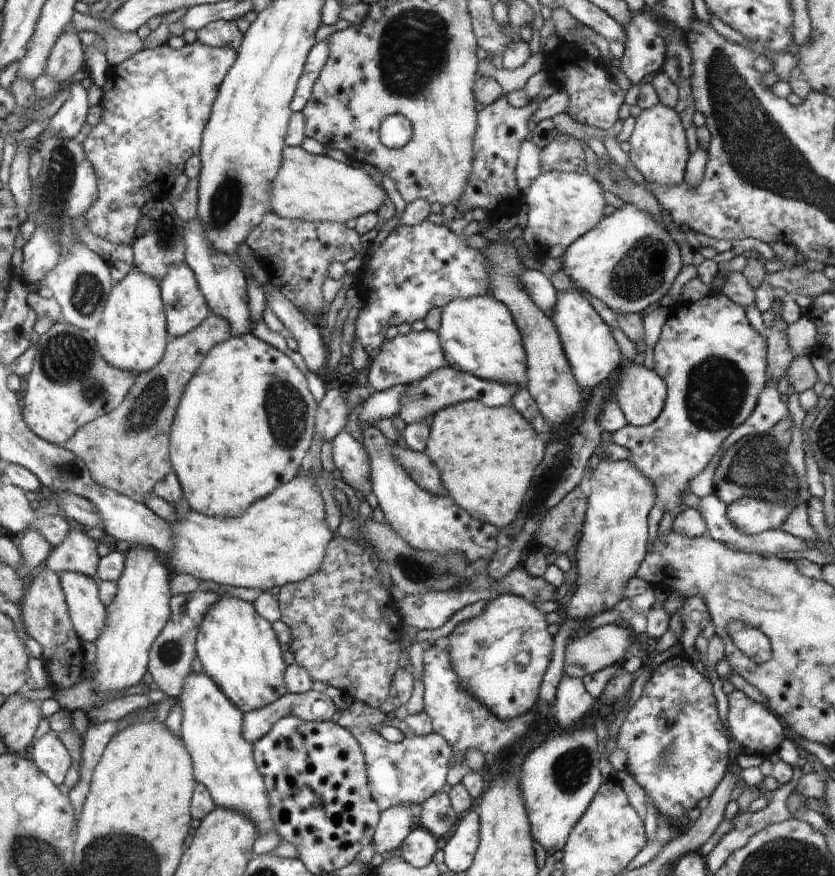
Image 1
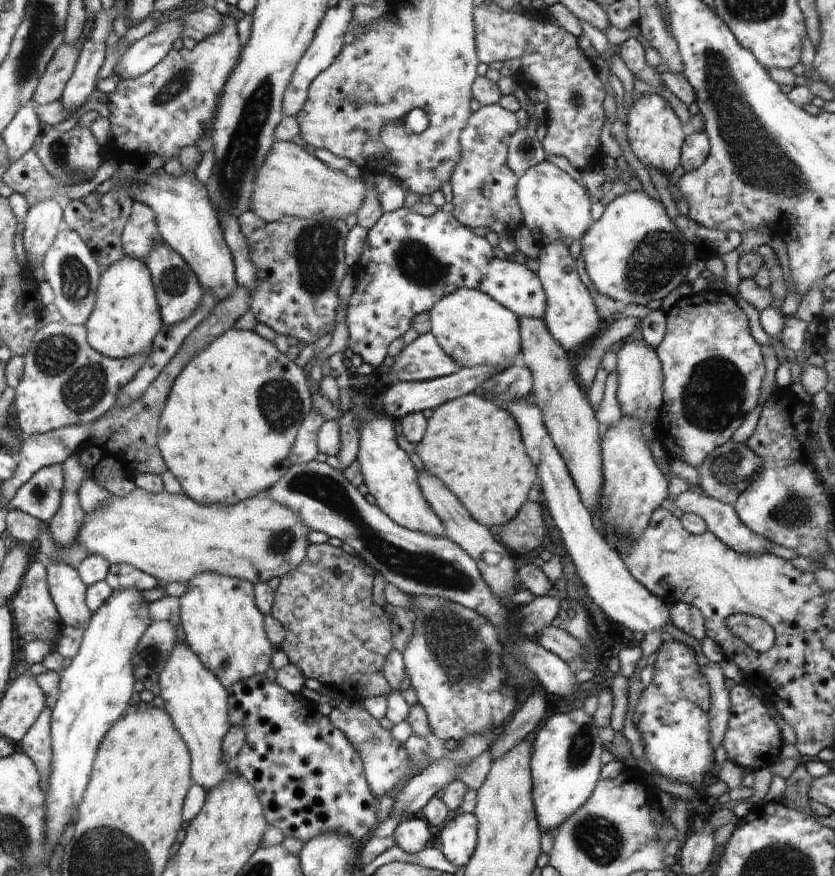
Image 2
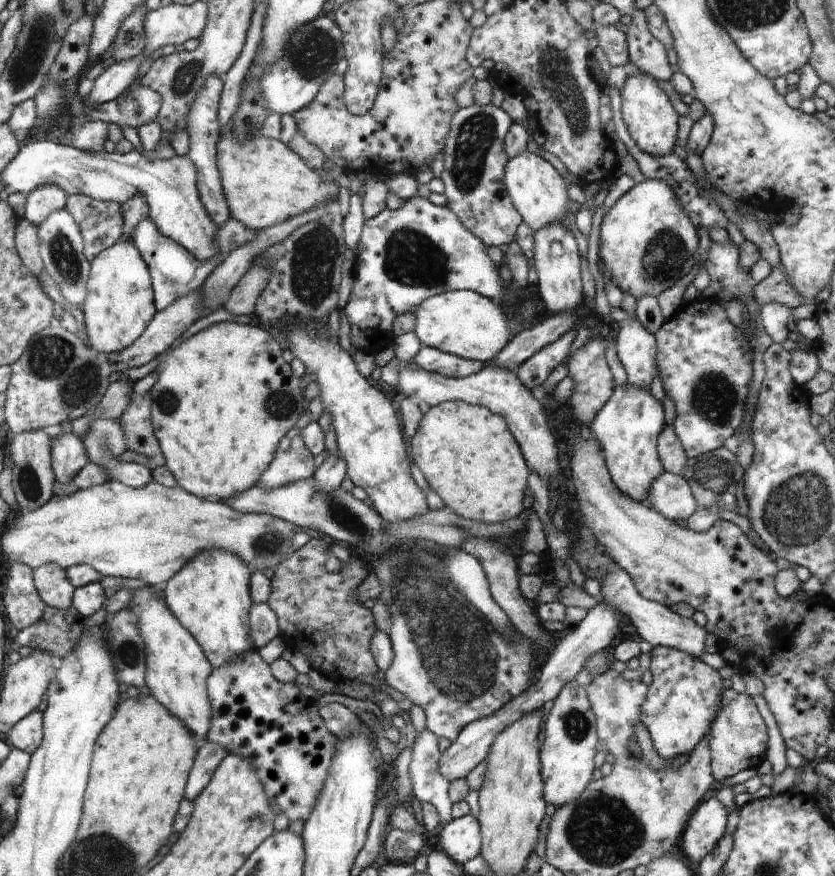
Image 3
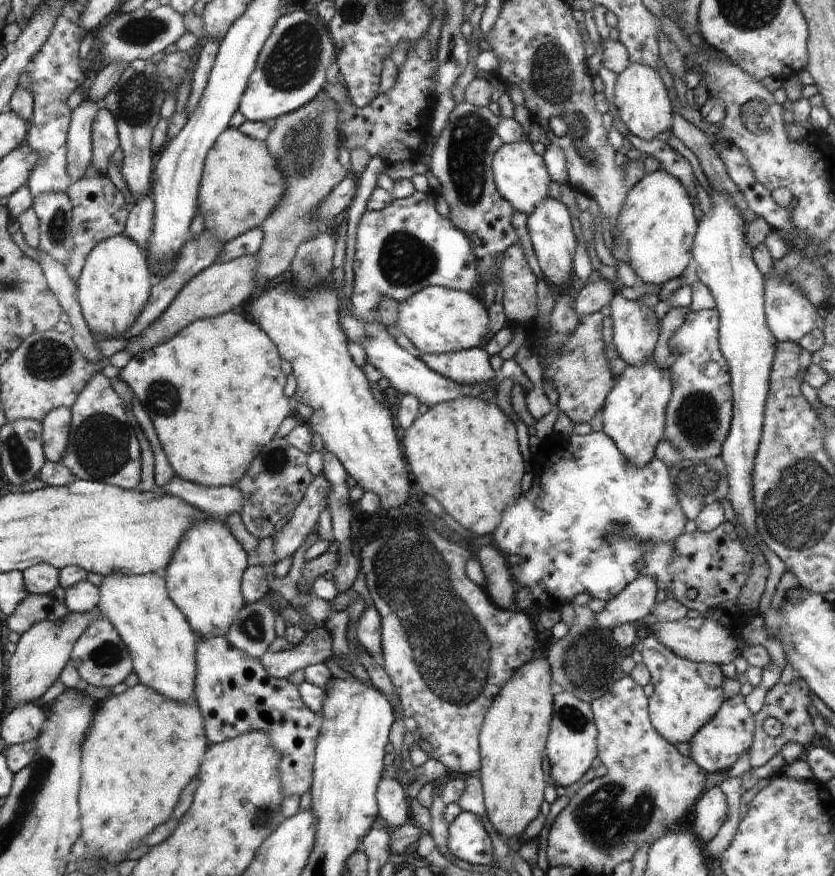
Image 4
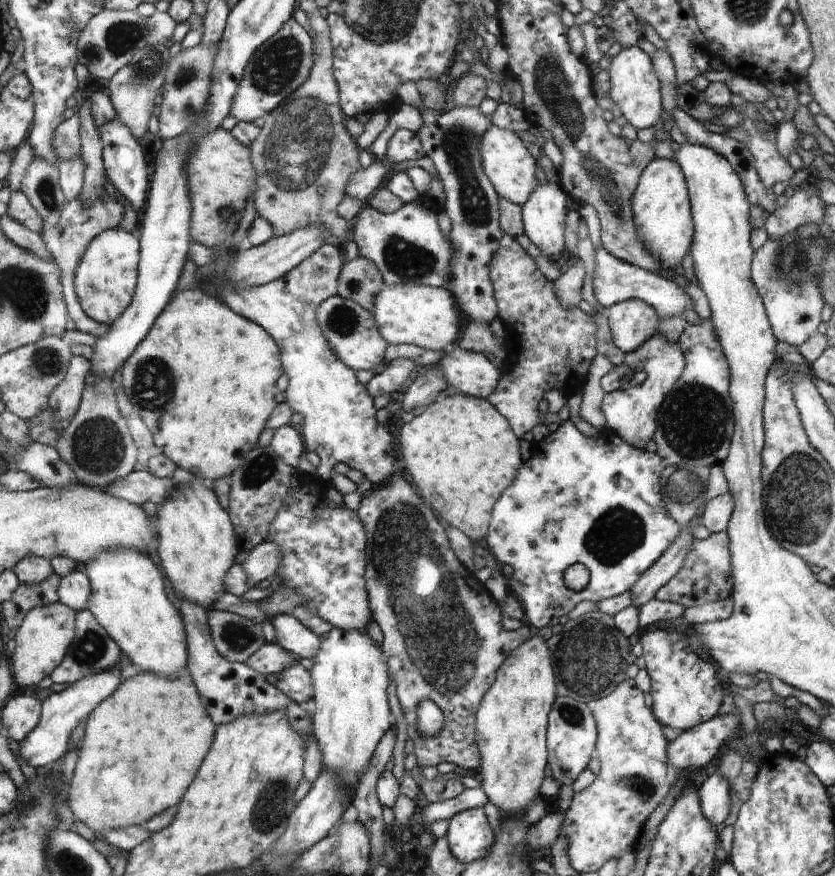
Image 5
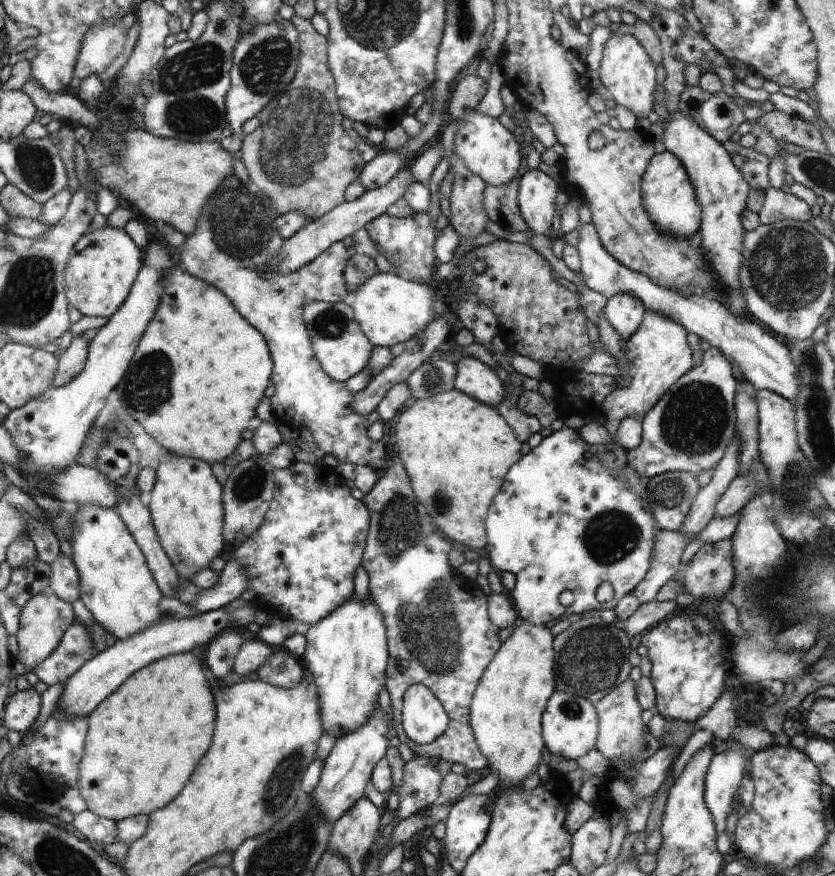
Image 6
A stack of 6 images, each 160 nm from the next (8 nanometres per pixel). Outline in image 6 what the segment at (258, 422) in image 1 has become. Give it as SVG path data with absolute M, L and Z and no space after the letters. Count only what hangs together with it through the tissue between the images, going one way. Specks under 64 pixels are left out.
M178 266L171 268L167 273L165 291L163 292L160 305L157 306L156 314L149 324L148 330L144 332L141 342L138 343L137 352L133 355L129 370L124 376L124 380L117 384L116 395L119 396L120 405L126 413L135 418L142 428L163 446L170 454L181 457L192 457L200 460L207 460L210 464L222 462L226 456L230 456L242 439L242 432L246 430L248 422L255 418L254 410L264 398L264 390L270 384L270 374L273 374L273 357L269 351L268 342L262 333L253 327L242 315L232 306L230 299L214 285L209 285L206 281L200 280L191 273L182 271Z

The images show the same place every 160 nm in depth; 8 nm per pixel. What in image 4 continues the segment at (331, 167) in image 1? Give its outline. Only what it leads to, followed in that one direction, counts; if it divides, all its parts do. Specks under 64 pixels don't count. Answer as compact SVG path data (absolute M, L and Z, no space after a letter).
M229 127L222 131L205 159L200 188L205 228L214 232L224 245L260 227L285 198L286 189L285 173L277 167L268 145L242 134L239 128Z

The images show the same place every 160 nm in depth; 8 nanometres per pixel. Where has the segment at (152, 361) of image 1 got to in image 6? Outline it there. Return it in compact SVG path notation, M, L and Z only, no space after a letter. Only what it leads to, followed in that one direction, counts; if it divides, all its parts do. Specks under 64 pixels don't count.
M108 225L86 233L74 247L65 272L69 301L83 316L110 318L125 304L142 268L138 246L124 234L124 229Z

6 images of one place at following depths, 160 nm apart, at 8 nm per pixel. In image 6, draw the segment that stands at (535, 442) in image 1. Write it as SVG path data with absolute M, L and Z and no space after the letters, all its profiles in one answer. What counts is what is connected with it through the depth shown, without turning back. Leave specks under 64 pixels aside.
M456 389L427 399L411 400L398 415L394 445L398 446L398 456L413 481L417 499L426 512L430 512L438 530L454 540L462 550L484 548L487 545L485 518L492 499L500 490L510 466L522 458L520 441L516 440L513 427L497 409Z

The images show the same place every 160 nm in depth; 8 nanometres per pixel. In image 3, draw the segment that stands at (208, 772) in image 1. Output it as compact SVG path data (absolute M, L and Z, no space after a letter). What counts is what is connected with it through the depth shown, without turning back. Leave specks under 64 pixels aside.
M146 588L133 590L133 604L126 609L139 616L139 628L145 642L145 681L151 695L161 701L174 716L190 728L196 748L206 741L212 726L212 701L209 699L208 680L213 665L193 634L174 616L164 601Z

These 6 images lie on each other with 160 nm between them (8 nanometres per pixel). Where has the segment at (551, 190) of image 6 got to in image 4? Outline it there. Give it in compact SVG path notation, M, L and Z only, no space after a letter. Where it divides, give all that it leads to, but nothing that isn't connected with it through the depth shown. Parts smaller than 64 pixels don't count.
M555 199L541 202L536 210L527 217L527 229L531 243L533 244L533 254L538 259L540 270L544 273L545 280L550 286L566 288L572 278L572 256L576 252L576 238L572 230L572 220L570 212L562 202Z

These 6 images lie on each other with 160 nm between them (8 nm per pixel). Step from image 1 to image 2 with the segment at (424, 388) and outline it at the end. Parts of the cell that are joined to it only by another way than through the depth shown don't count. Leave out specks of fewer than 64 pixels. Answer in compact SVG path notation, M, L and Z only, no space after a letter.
M514 364L481 382L474 394L496 404L525 399L533 388L533 376L524 364Z

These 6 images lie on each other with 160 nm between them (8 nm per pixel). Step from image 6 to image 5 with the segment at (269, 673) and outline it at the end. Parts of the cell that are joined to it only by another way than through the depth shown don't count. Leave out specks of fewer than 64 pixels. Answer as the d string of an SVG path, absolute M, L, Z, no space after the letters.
M300 664L282 670L276 686L298 704L313 701L313 686L310 672Z

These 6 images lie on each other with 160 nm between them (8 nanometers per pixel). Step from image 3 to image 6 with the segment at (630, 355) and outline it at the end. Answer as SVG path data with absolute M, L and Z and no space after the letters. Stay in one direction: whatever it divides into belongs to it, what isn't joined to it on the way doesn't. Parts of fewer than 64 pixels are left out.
M618 293L607 300L603 315L614 327L614 330L627 342L637 331L646 311L639 298Z

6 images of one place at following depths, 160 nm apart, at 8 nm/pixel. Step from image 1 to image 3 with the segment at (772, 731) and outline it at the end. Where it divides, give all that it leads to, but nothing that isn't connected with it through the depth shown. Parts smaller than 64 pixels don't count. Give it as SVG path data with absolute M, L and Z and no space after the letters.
M726 689L722 708L709 732L709 747L713 753L712 769L719 781L747 768L757 769L767 759L768 733L766 723L754 699L734 689Z

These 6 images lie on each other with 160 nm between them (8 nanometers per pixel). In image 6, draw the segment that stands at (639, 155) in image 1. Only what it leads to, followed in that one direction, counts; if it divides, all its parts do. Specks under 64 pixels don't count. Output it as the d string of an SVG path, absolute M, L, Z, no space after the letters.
M614 34L606 43L601 65L595 74L599 88L604 94L624 106L637 116L637 120L646 117L654 106L656 90L656 68L652 57L645 51L641 41L632 34L624 36Z

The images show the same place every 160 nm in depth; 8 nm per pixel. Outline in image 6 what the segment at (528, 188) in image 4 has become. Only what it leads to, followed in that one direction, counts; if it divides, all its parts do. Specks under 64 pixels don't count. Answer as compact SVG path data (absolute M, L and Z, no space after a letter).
M470 112L465 116L466 121L459 126L453 146L454 154L458 155L465 165L477 173L487 185L506 186L510 183L518 184L514 178L518 176L518 168L522 164L520 146L514 138L514 134L506 130L498 119L482 115L481 113Z

